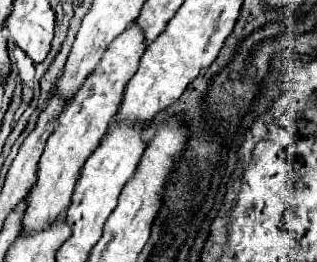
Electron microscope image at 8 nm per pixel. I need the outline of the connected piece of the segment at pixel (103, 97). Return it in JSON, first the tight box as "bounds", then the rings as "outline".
{"bounds":[21,24,145,234],"outline":[[[131,24],[131,28],[127,28],[121,36],[117,36],[109,44],[101,64],[85,80],[81,90],[77,92],[77,96],[63,108],[63,112],[59,114],[59,120],[57,120],[57,128],[47,138],[45,152],[39,160],[37,180],[25,196],[27,208],[25,208],[25,214],[21,220],[21,234],[41,232],[43,228],[49,228],[53,224],[53,220],[59,218],[61,212],[67,210],[75,182],[79,178],[79,170],[85,164],[85,160],[93,154],[93,150],[99,146],[103,134],[107,132],[107,128],[121,104],[123,88],[137,72],[143,52],[145,52],[143,32],[139,30],[139,26]]]}

